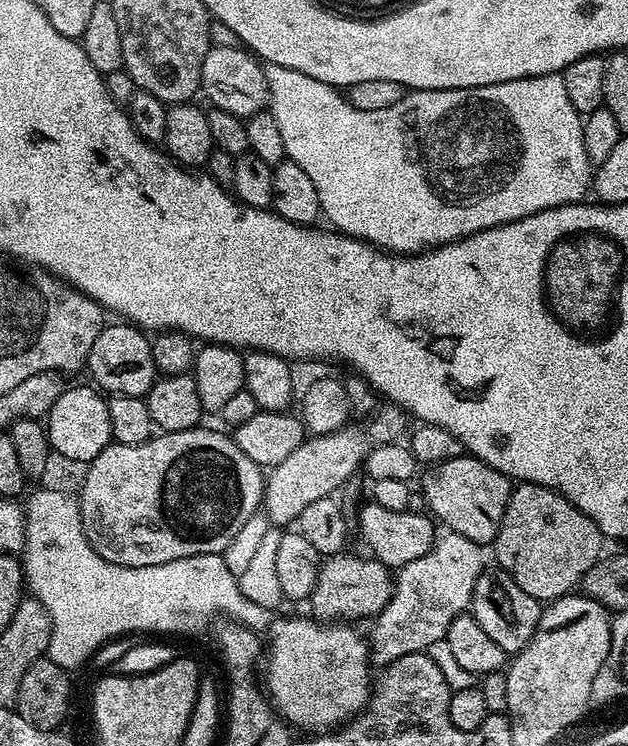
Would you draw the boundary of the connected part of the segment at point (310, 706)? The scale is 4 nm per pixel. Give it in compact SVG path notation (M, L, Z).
M305 616L277 619L271 625L268 640L266 636L262 684L273 709L289 725L312 728L308 730L332 730L368 706L370 644L347 623L321 622Z

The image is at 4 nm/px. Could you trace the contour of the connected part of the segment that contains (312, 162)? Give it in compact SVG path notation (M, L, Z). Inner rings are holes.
M264 64L264 81L268 87L268 102L267 107L272 113L274 122L278 122L278 131L282 134L282 146L287 159L292 160L298 166L302 166L302 170L310 178L310 182L314 182L314 190L318 190L318 202L320 203L320 211L323 219L329 220L331 227L335 231L342 232L346 236L356 236L360 240L366 240L370 244L376 245L377 248L382 248L386 252L393 254L415 254L423 252L429 248L436 247L437 244L449 244L452 240L460 240L463 236L469 236L475 232L481 232L483 228L493 228L499 224L506 222L514 222L518 218L526 218L530 214L538 214L547 208L554 206L562 206L563 204L574 204L585 199L584 196L589 195L590 181L594 175L593 165L588 162L586 154L586 146L584 139L580 133L582 127L582 117L578 110L574 110L574 105L570 103L570 97L566 94L566 82L563 75L558 72L551 72L545 76L531 76L530 78L518 78L510 82L498 82L490 86L478 86L477 88L422 88L419 90L409 91L401 98L394 106L386 106L386 110L358 110L348 100L347 95L341 94L332 85L322 82L318 78L310 78L310 74L302 74L298 70L290 70L286 66L274 66L273 64Z

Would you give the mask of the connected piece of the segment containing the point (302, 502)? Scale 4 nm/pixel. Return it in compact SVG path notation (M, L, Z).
M380 406L367 421L368 429L359 428L356 422L349 422L325 436L309 435L304 444L294 450L294 454L289 454L267 473L262 508L269 521L276 526L291 525L300 517L302 510L310 506L310 502L339 493L339 488L347 482L356 468L358 470L361 467L369 448L378 444L390 444L394 438L403 437L400 435L404 432L404 420L406 421L404 409Z

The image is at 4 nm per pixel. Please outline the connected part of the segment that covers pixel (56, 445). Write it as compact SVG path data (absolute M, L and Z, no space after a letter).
M65 387L64 393L60 395L58 402L54 402L46 417L49 449L55 455L57 452L68 460L77 460L80 466L87 466L113 443L107 399L95 387L87 387Z

